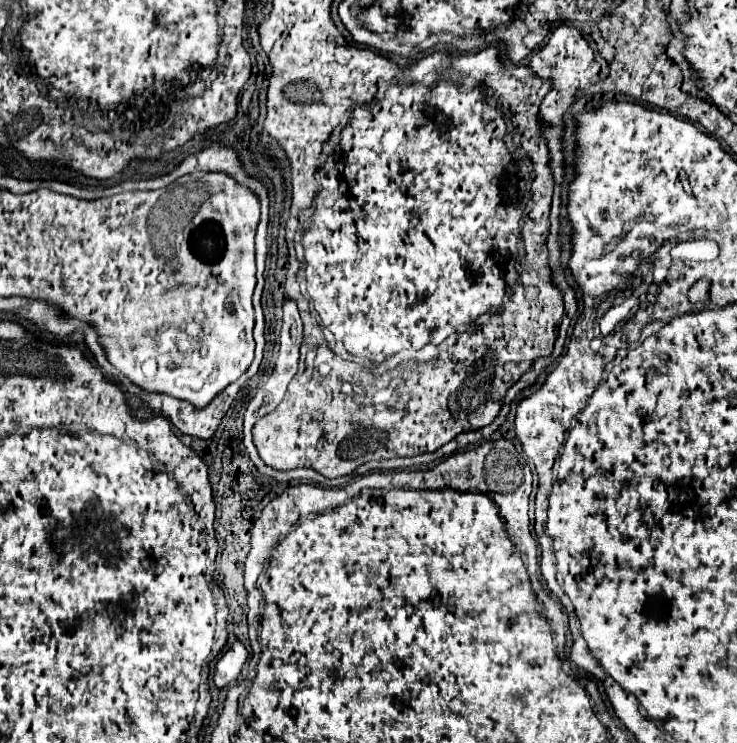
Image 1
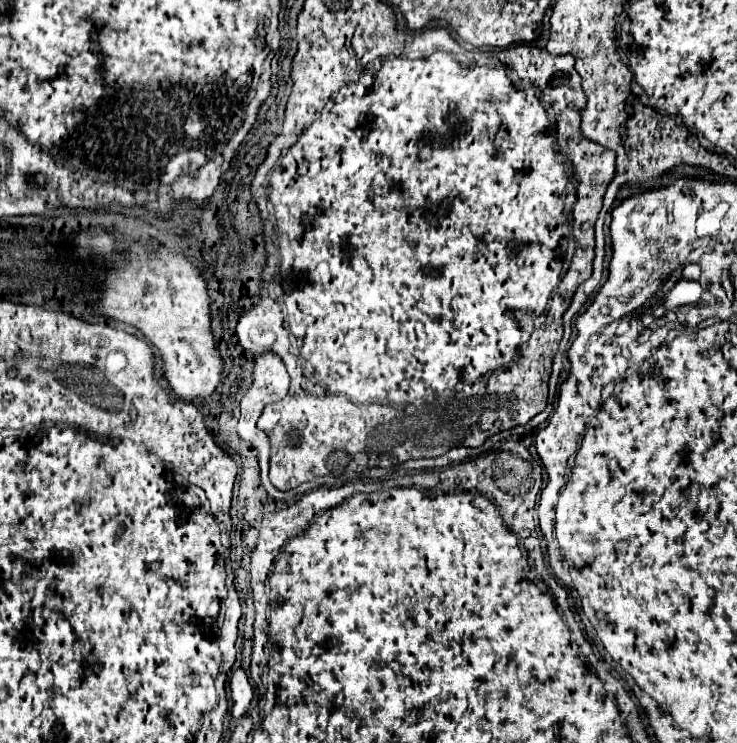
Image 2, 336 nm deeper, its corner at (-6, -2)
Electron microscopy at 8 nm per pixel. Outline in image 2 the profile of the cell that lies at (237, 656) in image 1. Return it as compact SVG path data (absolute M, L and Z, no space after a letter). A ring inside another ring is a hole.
M236 669L232 679L230 679L230 695L232 695L232 709L230 709L230 715L234 719L242 717L254 697L254 689L248 681L248 675L244 673L244 669Z

